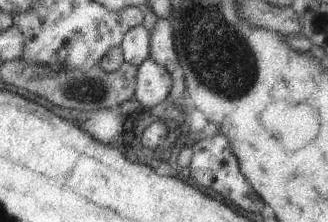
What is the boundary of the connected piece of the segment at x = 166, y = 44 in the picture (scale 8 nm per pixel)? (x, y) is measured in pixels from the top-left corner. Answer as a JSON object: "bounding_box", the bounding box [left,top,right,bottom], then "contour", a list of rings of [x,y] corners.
{"bounding_box":[149,19,179,73],"contour":[[[157,19],[153,29],[149,31],[151,35],[151,59],[155,59],[159,65],[163,65],[169,73],[175,71],[179,65],[179,55],[177,47],[173,45],[173,27],[167,19]]]}

